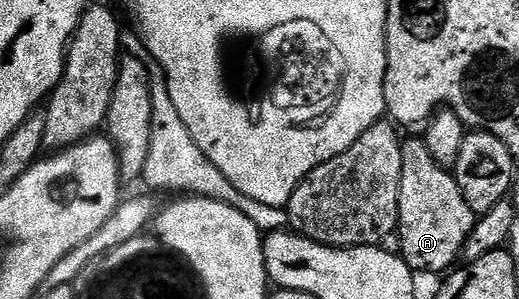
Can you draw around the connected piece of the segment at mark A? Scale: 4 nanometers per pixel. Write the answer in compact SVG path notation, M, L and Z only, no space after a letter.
M405 137L402 145L402 184L398 192L399 255L413 272L425 270L428 274L443 275L461 261L464 245L476 227L478 216L470 204L466 204L455 173L437 164L423 137Z

